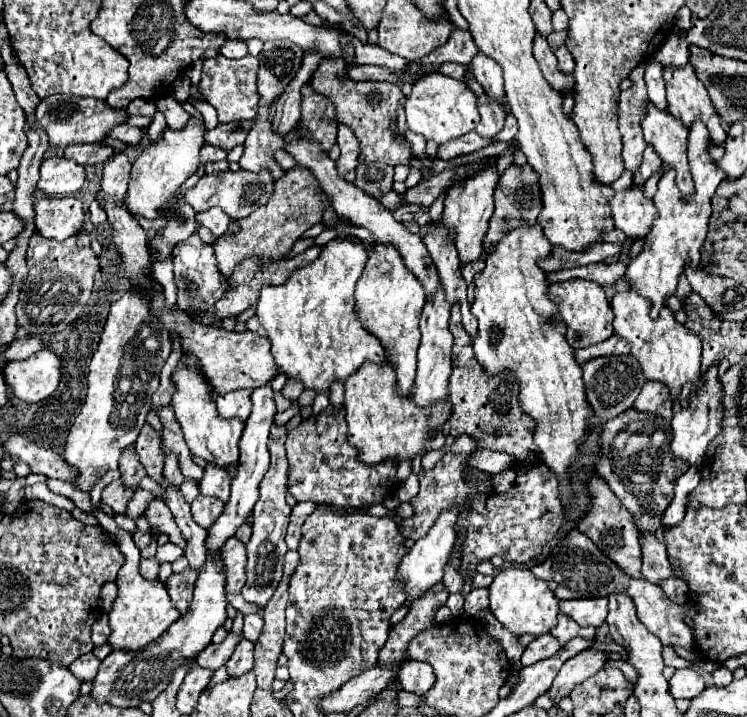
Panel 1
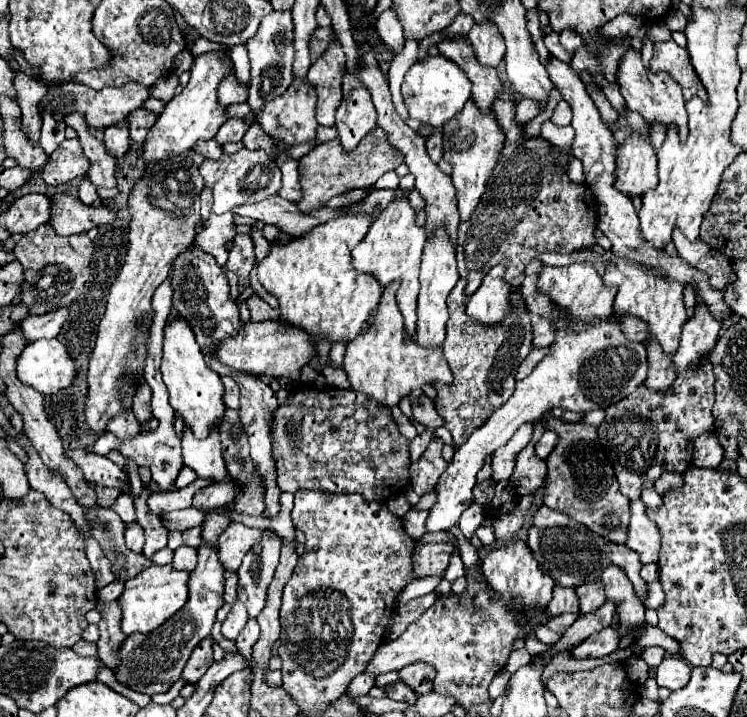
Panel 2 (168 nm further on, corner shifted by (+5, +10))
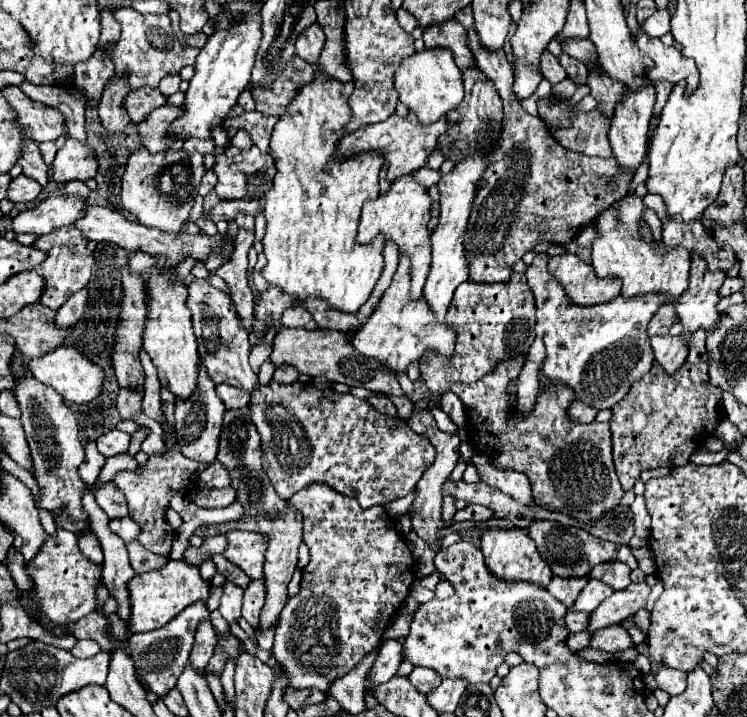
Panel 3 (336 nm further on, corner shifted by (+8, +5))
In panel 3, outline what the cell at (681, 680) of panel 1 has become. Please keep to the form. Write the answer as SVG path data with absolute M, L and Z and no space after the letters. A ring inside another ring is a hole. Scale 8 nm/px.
M662 666L658 670L658 674L656 674L656 684L658 684L660 690L668 692L670 696L674 696L674 694L680 694L680 692L686 690L686 678L688 678L686 672Z

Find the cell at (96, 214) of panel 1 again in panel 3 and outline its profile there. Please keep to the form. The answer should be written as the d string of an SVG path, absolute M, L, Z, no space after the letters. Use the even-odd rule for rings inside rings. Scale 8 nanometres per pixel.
M72 180L72 182L66 184L66 194L68 194L68 196L88 198L88 196L90 196L90 188L88 188L84 182L76 182L76 180Z

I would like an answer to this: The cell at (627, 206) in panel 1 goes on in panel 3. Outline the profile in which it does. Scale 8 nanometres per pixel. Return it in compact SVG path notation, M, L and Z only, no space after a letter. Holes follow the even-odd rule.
M644 86L636 92L626 90L626 98L618 104L614 118L612 118L612 126L610 126L610 146L612 146L612 154L620 166L620 170L636 170L648 152L648 132L650 132L650 120L652 120L652 106L656 102L656 94L654 94L654 86Z

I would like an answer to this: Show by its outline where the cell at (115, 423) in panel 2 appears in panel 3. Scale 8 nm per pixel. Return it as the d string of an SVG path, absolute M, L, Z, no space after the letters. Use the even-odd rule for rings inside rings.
M120 390L116 398L116 408L122 420L132 420L142 414L142 396L132 390Z

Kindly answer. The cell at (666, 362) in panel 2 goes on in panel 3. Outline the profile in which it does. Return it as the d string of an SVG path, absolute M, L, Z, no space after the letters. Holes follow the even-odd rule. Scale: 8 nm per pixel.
M654 336L650 338L652 350L654 350L654 360L664 368L664 372L670 376L674 374L686 360L688 350L682 338L678 336Z

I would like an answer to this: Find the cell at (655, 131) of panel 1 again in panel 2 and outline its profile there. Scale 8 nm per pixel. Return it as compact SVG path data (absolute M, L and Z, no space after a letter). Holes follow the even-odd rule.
M627 47L627 53L621 57L617 71L615 71L615 81L621 89L621 95L631 111L637 111L645 117L647 123L661 121L665 125L675 123L681 129L681 141L685 141L685 121L687 121L687 111L685 111L685 99L681 93L681 87L669 77L665 71L653 71L643 65L641 53L633 51L633 47Z

